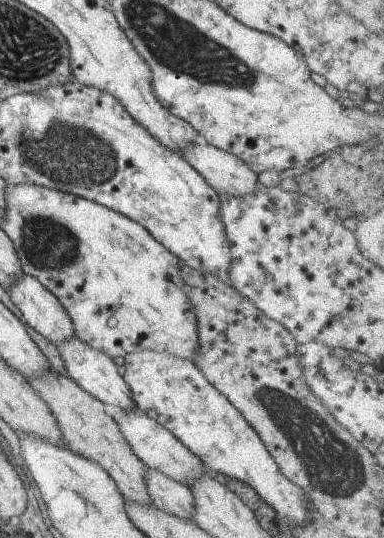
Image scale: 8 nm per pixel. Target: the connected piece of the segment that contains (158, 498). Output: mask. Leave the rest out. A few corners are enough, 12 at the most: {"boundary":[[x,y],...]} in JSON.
{"boundary":[[149,468],[149,496],[159,510],[194,522],[190,487]]}

